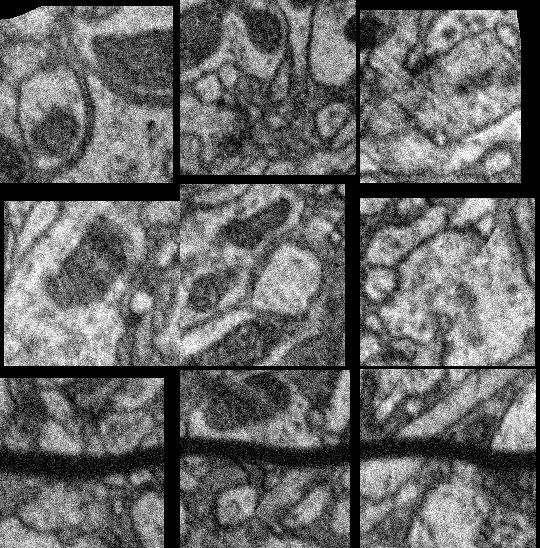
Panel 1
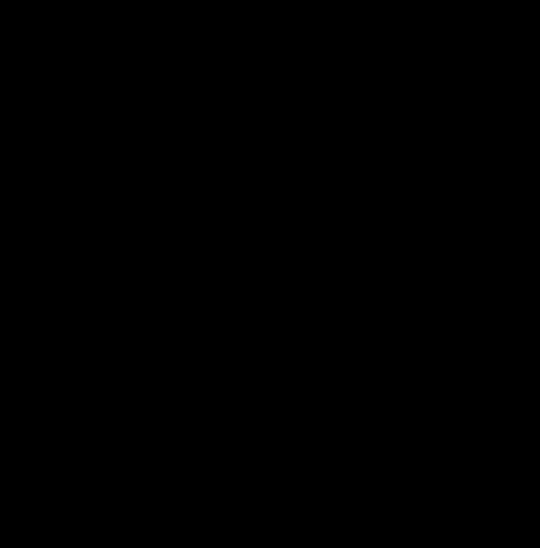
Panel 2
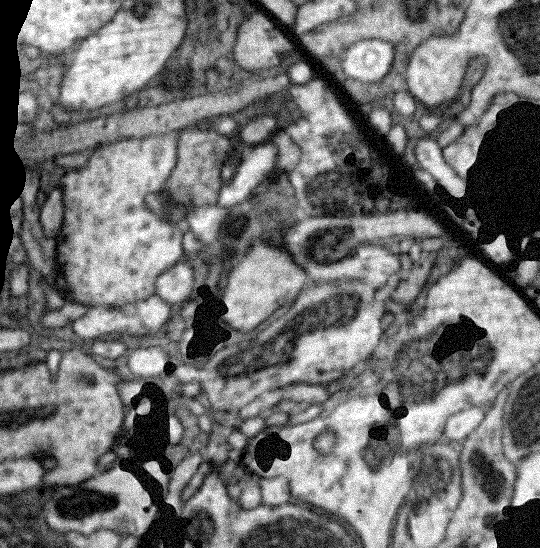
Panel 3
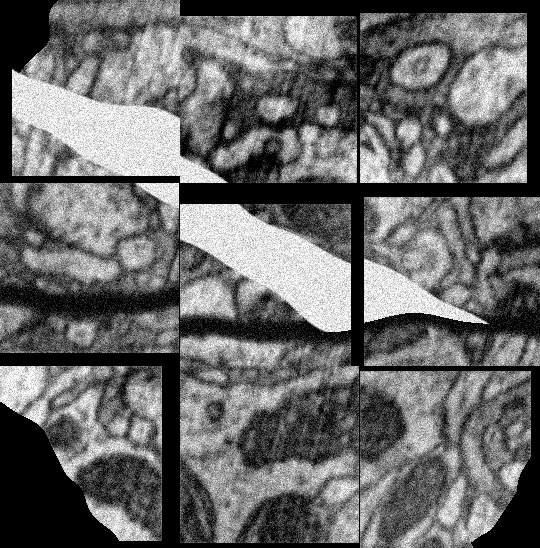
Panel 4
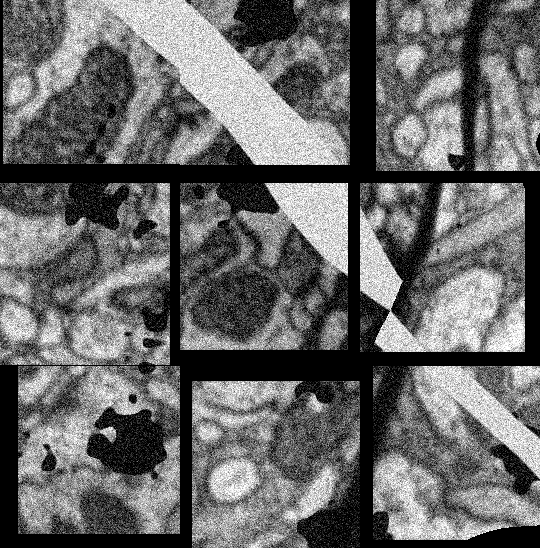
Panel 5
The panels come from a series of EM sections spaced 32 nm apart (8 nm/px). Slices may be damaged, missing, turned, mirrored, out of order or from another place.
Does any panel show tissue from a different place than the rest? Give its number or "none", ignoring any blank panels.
none

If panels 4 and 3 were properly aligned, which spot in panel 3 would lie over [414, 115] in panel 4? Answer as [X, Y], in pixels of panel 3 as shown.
[379, 103]

